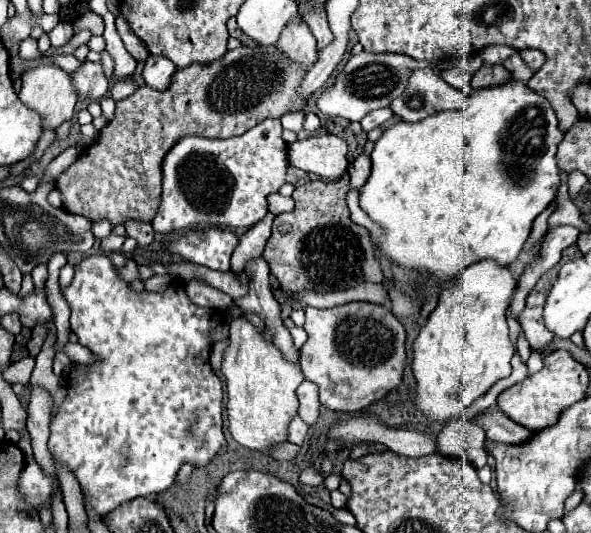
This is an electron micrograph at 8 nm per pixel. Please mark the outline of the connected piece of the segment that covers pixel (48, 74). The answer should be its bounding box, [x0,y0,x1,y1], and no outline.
[18,62,78,128]

